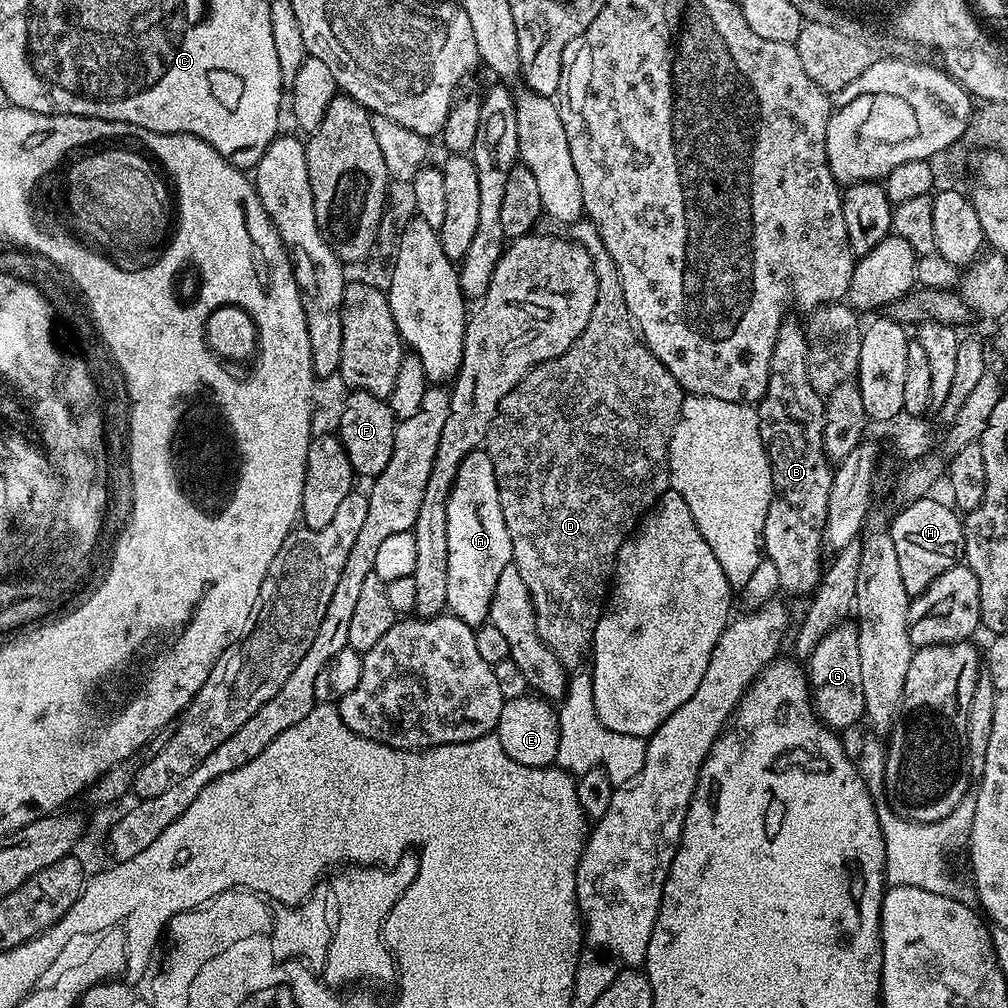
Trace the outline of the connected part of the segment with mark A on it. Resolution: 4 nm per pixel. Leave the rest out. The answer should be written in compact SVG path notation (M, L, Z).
M487 451L466 454L466 458L462 458L462 466L458 466L458 474L446 502L446 539L450 545L447 611L462 622L482 625L488 620L494 586L498 586L502 570L512 563L510 534L506 530L506 518L502 518L494 462L490 462Z

